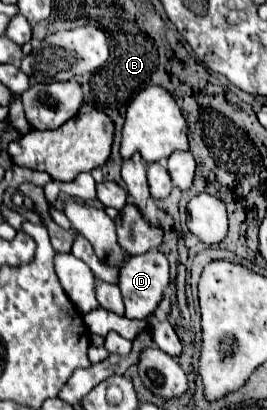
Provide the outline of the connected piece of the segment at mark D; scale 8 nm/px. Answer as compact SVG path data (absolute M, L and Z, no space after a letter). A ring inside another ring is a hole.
M151 250L151 252L145 252L143 256L133 256L127 264L123 264L119 272L119 288L125 302L125 316L135 320L145 320L147 316L151 316L153 310L159 306L169 284L171 284L169 262L163 252Z

